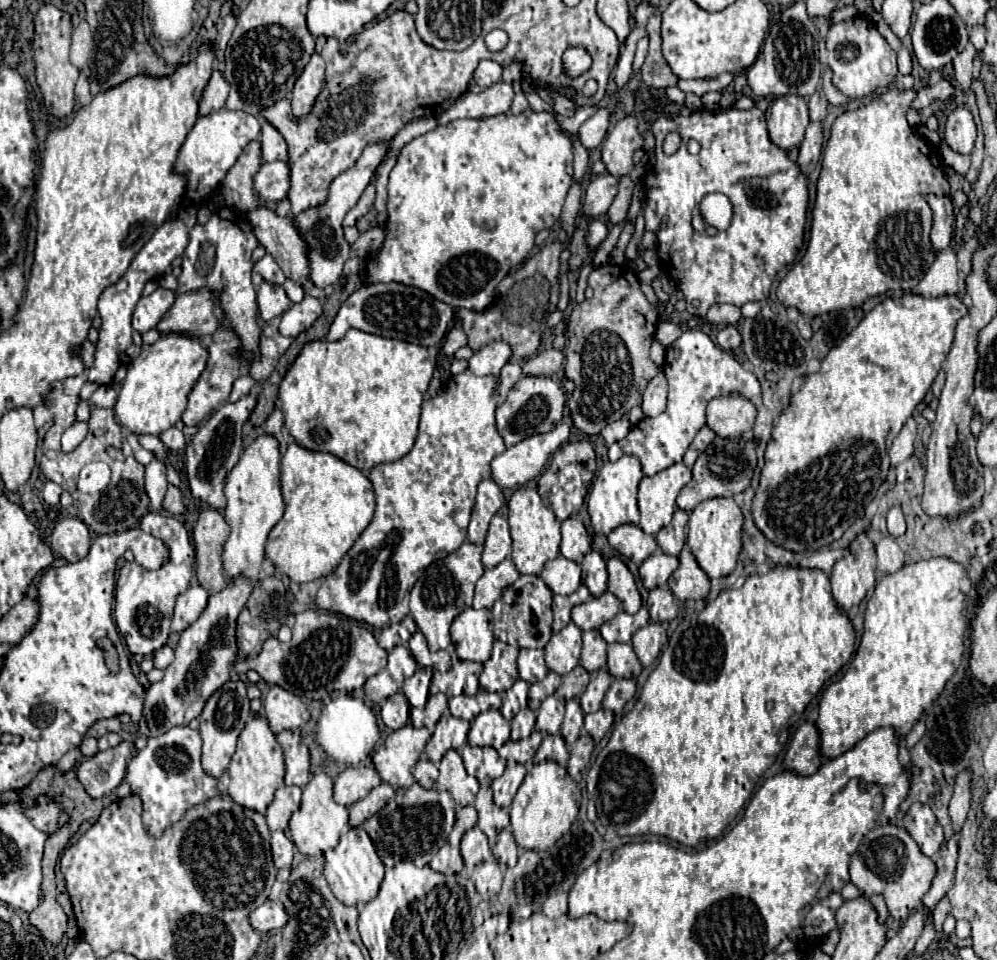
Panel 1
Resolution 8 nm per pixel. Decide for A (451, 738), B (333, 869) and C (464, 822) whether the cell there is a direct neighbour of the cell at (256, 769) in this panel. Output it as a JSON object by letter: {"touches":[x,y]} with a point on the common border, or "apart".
{"A":"apart","B":"apart","C":"apart"}

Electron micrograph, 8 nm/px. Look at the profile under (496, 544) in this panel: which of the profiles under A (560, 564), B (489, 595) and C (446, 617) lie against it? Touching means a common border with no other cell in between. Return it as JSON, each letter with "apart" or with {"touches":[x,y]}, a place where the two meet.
{"A":"apart","B":{"touches":[497,563]},"C":{"touches":[481,557]}}

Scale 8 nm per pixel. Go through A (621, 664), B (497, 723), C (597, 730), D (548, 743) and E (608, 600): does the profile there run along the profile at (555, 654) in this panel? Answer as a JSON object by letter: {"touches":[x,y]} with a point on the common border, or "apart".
{"A":"apart","B":"apart","C":"apart","D":"apart","E":{"touches":[577,625]}}

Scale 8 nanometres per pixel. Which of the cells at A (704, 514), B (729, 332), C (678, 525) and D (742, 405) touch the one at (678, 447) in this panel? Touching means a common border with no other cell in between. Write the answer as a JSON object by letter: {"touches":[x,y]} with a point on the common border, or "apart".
{"A":"apart","B":{"touches":[721,347]},"C":"apart","D":{"touches":[723,395]}}

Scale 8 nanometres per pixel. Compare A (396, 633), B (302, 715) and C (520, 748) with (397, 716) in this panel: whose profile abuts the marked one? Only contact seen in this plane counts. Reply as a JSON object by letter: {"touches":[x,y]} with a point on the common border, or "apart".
{"A":"apart","B":"apart","C":"apart"}

